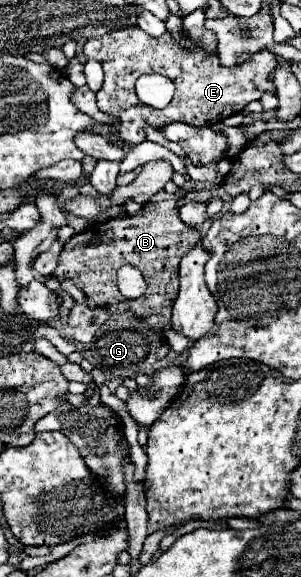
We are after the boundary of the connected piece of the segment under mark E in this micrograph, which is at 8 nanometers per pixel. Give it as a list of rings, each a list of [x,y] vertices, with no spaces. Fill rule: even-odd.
[[[133,27],[89,39],[83,47],[83,53],[87,59],[95,59],[103,65],[105,81],[97,91],[97,107],[103,113],[121,119],[119,137],[129,145],[145,141],[143,123],[149,123],[157,129],[171,121],[181,121],[195,127],[215,125],[229,115],[241,113],[263,93],[275,93],[275,85],[269,81],[269,73],[275,67],[275,55],[271,51],[259,51],[237,67],[223,67],[217,55],[203,55],[197,47],[191,47],[191,51],[185,53],[181,45],[173,43],[169,33],[159,39],[151,39],[141,29]],[[145,73],[159,73],[175,83],[175,97],[165,109],[156,110],[147,105],[137,105],[139,99],[135,97],[135,81]]]

